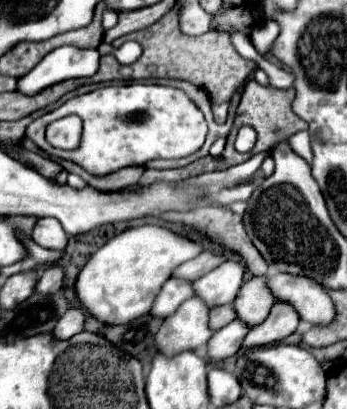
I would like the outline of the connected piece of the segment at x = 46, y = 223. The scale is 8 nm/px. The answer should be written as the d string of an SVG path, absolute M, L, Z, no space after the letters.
M44 217L38 219L34 231L32 231L32 239L46 249L56 249L56 251L64 251L66 243L68 243L68 235L64 233L62 225L58 225L58 221L54 221L52 217Z

